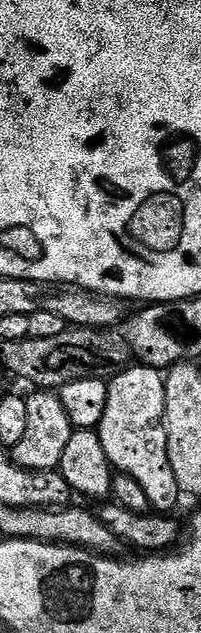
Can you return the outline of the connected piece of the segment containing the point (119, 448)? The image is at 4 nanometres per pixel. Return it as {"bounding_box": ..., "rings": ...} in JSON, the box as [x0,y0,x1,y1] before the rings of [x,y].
{"bounding_box":[94,365,178,503],"rings":[[[132,365],[129,371],[116,375],[107,384],[108,396],[104,412],[94,435],[99,450],[108,463],[112,462],[121,475],[128,475],[148,493],[153,500],[164,503],[178,495],[167,466],[156,460],[156,447],[152,444],[152,426],[157,426],[164,406],[164,385],[159,370],[152,367]]]}

